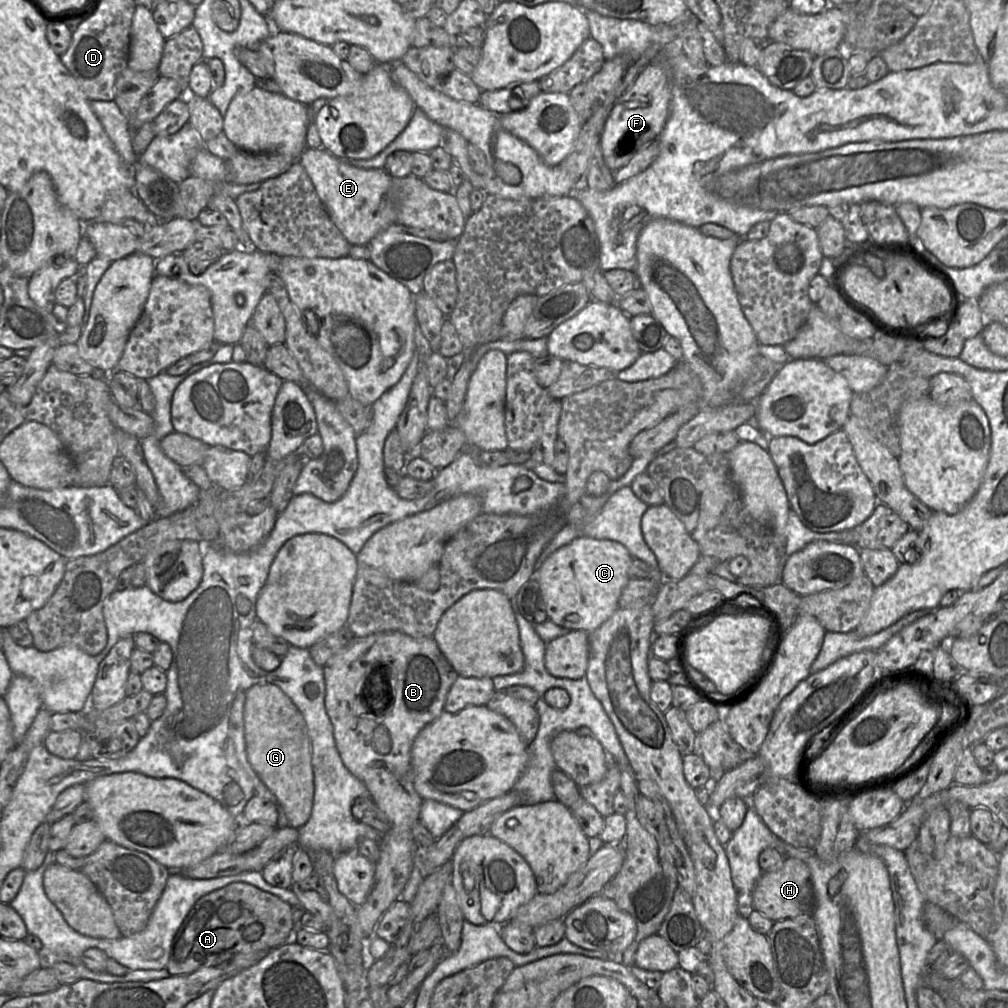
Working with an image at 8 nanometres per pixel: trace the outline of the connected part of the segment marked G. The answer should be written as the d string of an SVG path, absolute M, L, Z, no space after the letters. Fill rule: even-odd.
M256 684L246 691L244 731L250 765L277 797L289 825L301 828L310 818L314 799L312 748L302 714L278 686Z

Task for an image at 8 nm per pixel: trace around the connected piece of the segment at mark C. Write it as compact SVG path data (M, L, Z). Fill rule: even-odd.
M586 536L553 552L532 577L540 586L548 619L570 631L591 633L599 628L618 609L620 595L630 580L628 569L632 559L621 543Z

